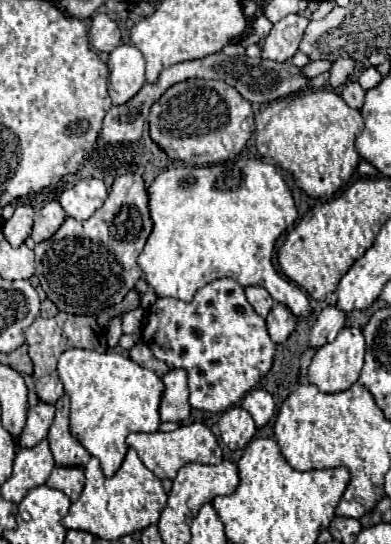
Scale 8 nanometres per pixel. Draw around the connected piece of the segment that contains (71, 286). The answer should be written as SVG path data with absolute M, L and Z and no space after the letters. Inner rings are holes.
M134 173L118 177L106 203L90 219L78 221L68 217L50 239L34 247L42 289L64 313L98 315L100 311L120 303L142 277L136 257L140 255L150 231L152 221L142 177Z

